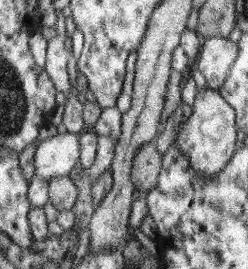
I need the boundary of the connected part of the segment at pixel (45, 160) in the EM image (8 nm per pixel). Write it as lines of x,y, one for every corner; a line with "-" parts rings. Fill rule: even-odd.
57,133
37,145
34,152
35,176
46,180
68,176
80,166
80,159
80,134

